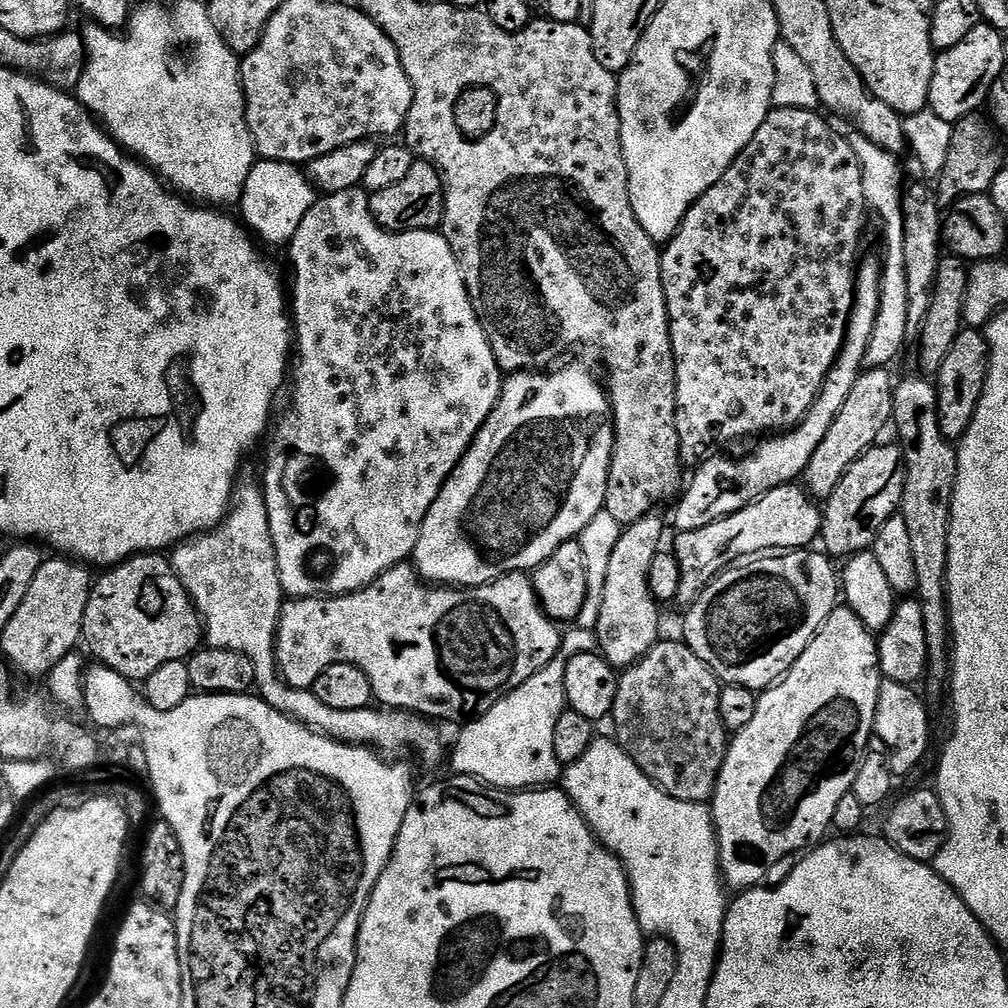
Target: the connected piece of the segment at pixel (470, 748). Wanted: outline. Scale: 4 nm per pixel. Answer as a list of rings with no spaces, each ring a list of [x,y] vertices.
[[[569,627],[569,632],[563,633],[558,654],[538,674],[526,678],[522,686],[518,686],[510,694],[506,694],[486,714],[476,720],[470,720],[459,729],[460,737],[456,745],[451,745],[450,760],[452,756],[452,772],[457,776],[470,776],[487,784],[490,788],[501,790],[535,790],[541,786],[552,786],[561,779],[562,766],[554,754],[554,726],[558,726],[558,718],[566,710],[566,662],[574,658],[574,654],[595,652],[598,645],[596,633],[591,628]]]

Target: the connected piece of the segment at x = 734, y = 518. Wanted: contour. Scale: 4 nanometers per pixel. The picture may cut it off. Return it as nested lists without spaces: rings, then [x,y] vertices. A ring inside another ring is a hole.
[[[793,482],[762,494],[742,510],[710,522],[710,526],[702,526],[702,530],[679,533],[674,551],[682,580],[678,582],[675,603],[681,606],[694,603],[713,578],[745,558],[811,549],[820,535],[821,515],[821,505],[799,483]]]

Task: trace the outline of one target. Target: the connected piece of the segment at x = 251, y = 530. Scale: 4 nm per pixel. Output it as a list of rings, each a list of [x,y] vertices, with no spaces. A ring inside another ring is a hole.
[[[252,480],[246,481],[245,484],[243,481],[232,497],[228,515],[224,517],[223,522],[211,532],[197,534],[191,540],[176,545],[171,549],[170,563],[178,574],[182,586],[196,604],[197,612],[200,613],[204,626],[204,640],[209,645],[223,646],[246,654],[246,658],[254,662],[255,691],[260,699],[265,700],[274,710],[278,710],[291,720],[297,720],[299,724],[304,724],[314,732],[321,732],[323,736],[328,736],[332,740],[340,740],[343,744],[371,746],[381,754],[413,748],[424,764],[436,764],[443,756],[445,759],[446,744],[444,748],[439,734],[436,733],[437,725],[431,719],[414,712],[381,710],[376,706],[362,710],[333,710],[330,706],[322,706],[321,700],[309,689],[291,688],[280,675],[280,667],[276,665],[276,631],[280,625],[280,612],[286,603],[286,593],[280,584],[276,551],[264,501],[264,489],[257,481],[256,484]]]

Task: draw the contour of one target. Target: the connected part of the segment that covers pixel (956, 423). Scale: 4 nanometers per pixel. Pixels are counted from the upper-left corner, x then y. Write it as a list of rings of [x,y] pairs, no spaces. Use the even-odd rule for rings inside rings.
[[[961,327],[958,338],[954,338],[954,346],[950,346],[942,366],[934,373],[938,422],[947,440],[959,441],[964,431],[970,426],[987,377],[988,340],[979,328]]]

